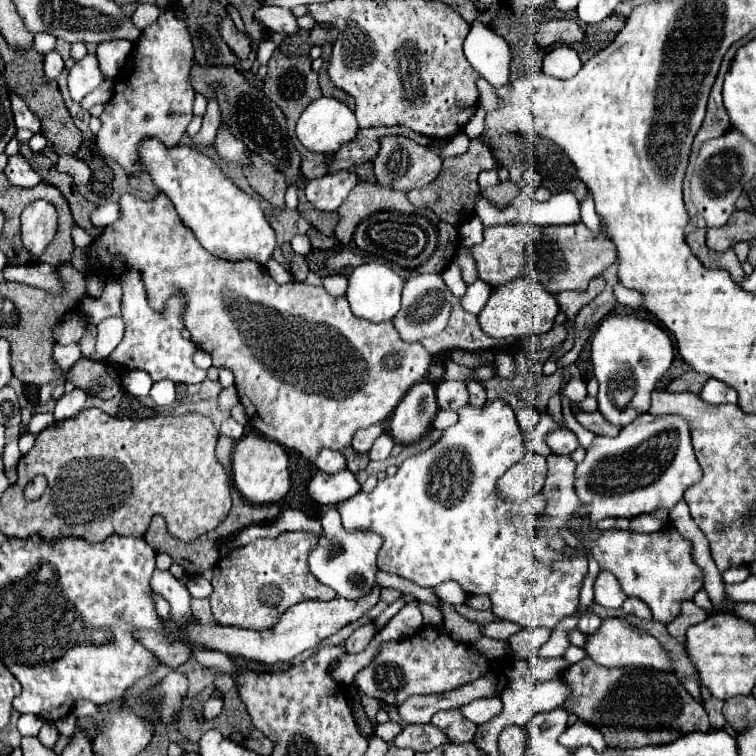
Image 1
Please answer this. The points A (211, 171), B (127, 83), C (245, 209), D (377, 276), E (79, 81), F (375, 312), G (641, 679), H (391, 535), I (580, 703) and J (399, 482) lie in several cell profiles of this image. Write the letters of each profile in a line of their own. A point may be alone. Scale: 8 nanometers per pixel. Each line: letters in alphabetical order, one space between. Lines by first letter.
A C
B
D F
E
G I
H J

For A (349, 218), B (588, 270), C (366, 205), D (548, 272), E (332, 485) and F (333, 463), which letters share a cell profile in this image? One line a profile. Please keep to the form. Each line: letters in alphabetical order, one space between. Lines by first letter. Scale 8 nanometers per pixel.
A C
B D
E
F

